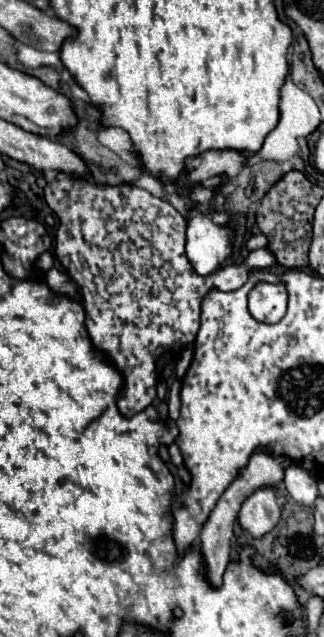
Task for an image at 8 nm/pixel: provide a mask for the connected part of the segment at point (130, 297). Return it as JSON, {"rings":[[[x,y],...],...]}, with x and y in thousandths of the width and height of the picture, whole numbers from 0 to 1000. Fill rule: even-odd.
{"rings":[[[176,272],[176,278],[139,294],[139,316],[179,344],[170,405],[201,419],[213,438],[238,447],[269,491],[262,510],[275,529],[293,548],[318,551],[386,592],[386,604],[361,630],[361,639],[386,655],[410,655],[472,633],[491,586],[528,573],[528,567],[552,564],[571,542],[602,535],[620,513],[614,501],[633,463],[651,454],[725,457],[762,441],[772,425],[852,416],[849,402],[818,388],[775,396],[744,414],[701,416],[639,435],[608,432],[571,400],[577,344],[528,319],[417,290],[312,297],[281,284]]]}

